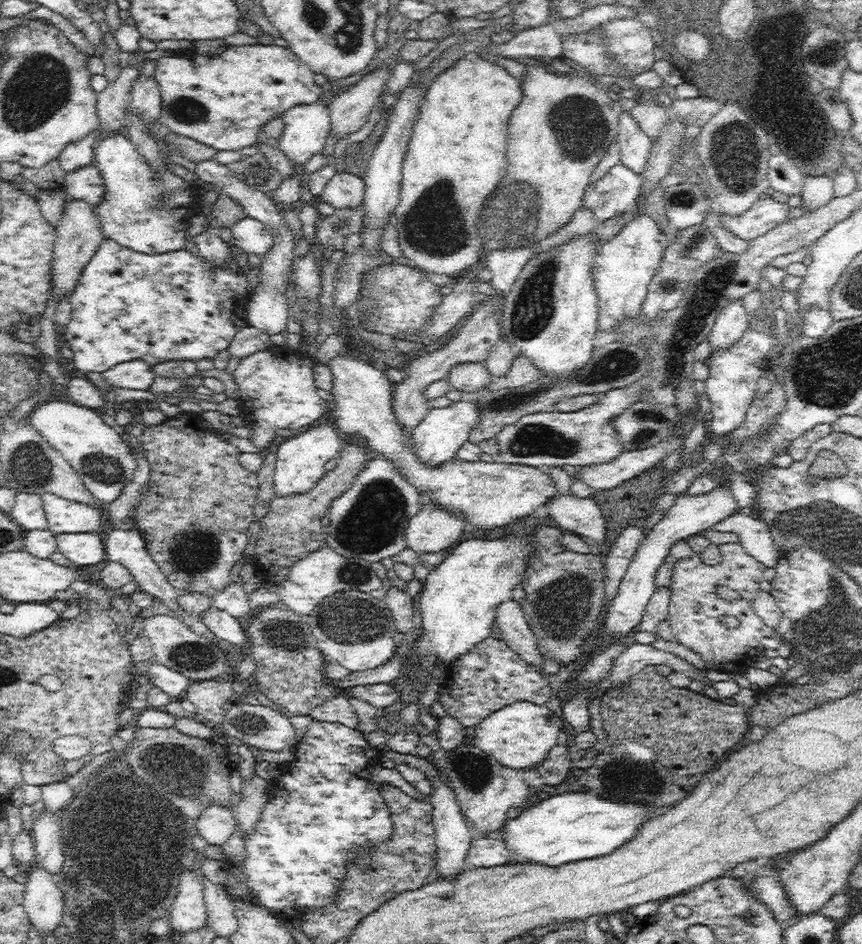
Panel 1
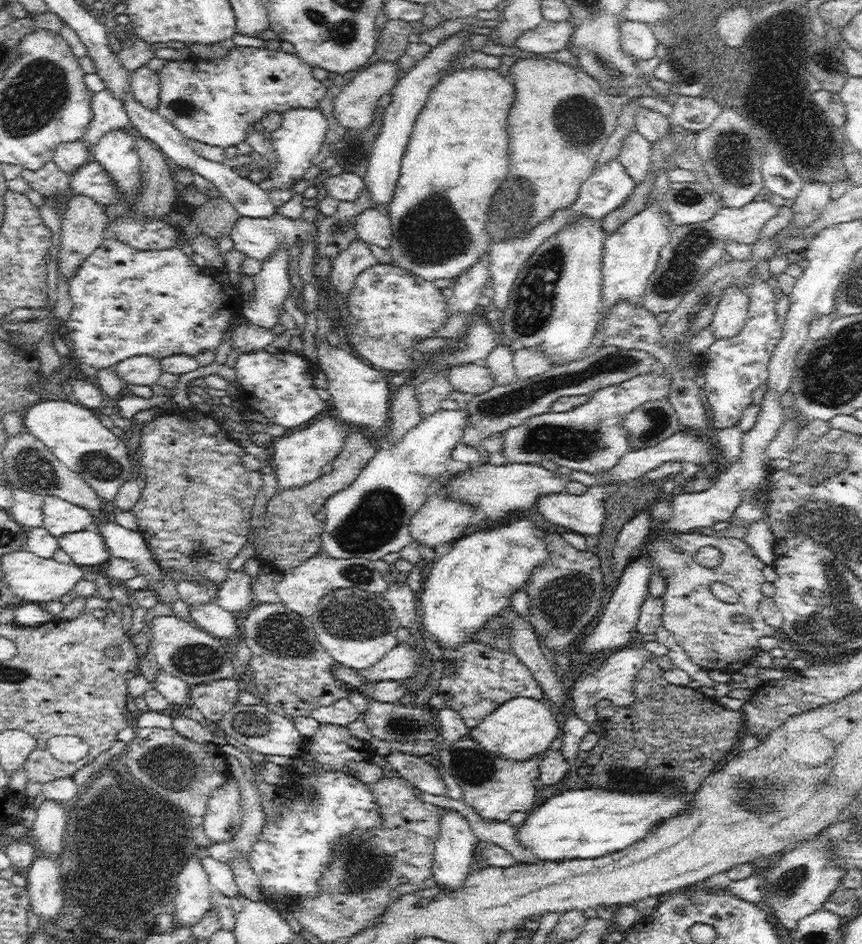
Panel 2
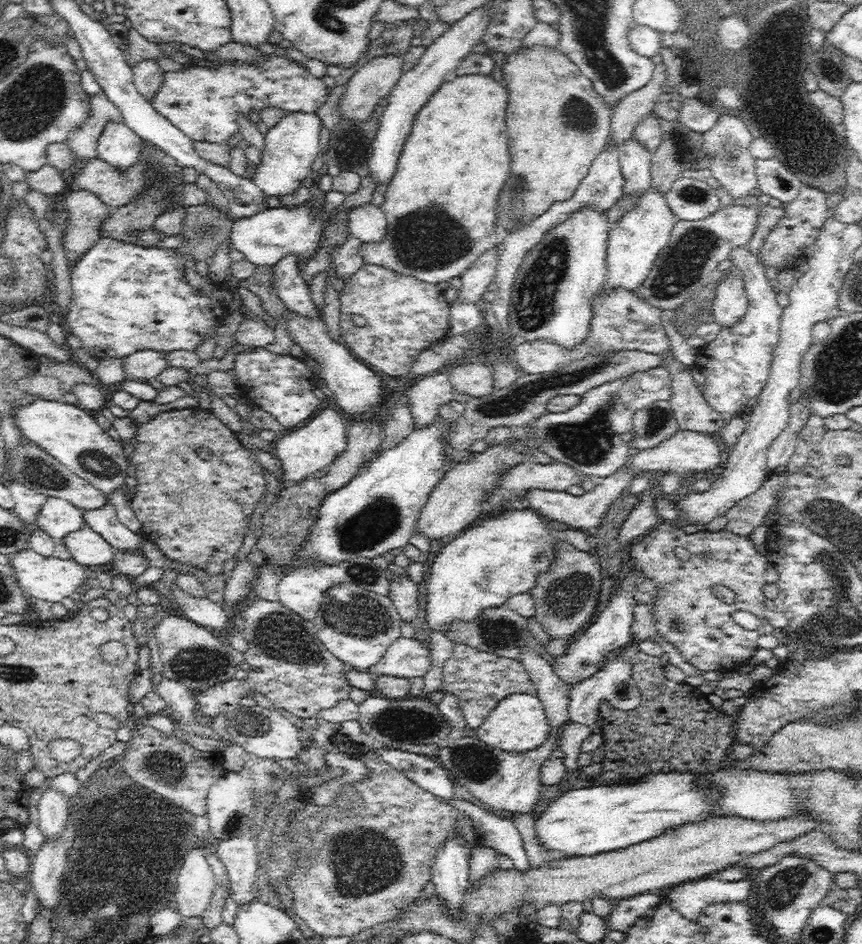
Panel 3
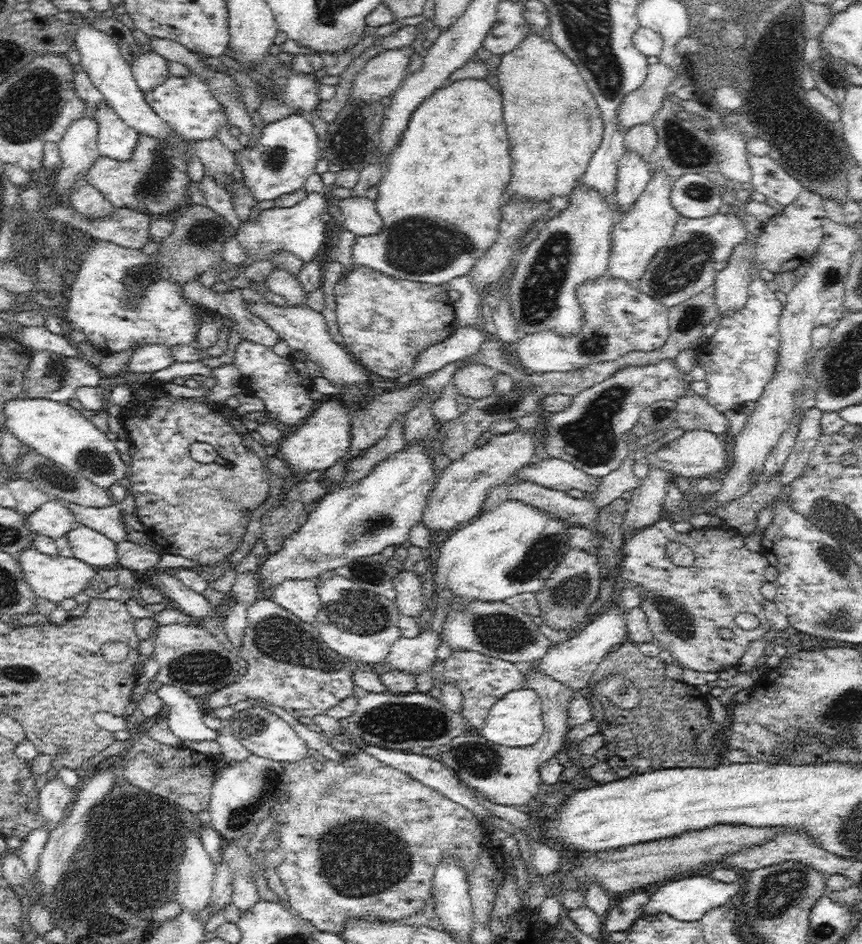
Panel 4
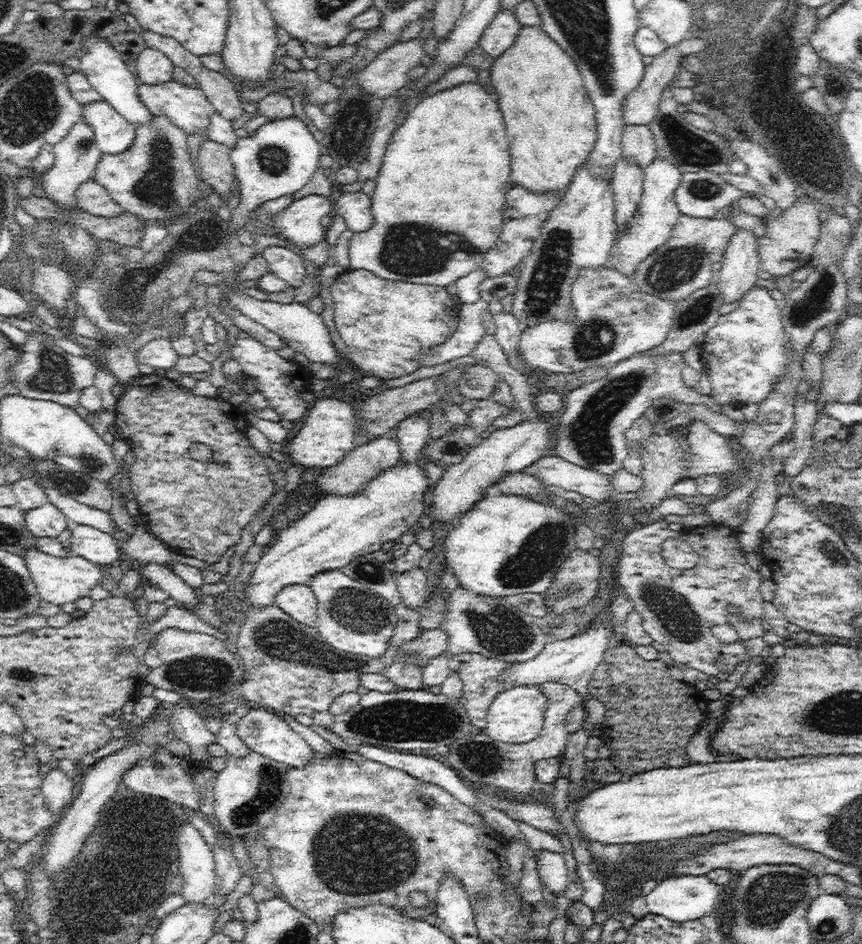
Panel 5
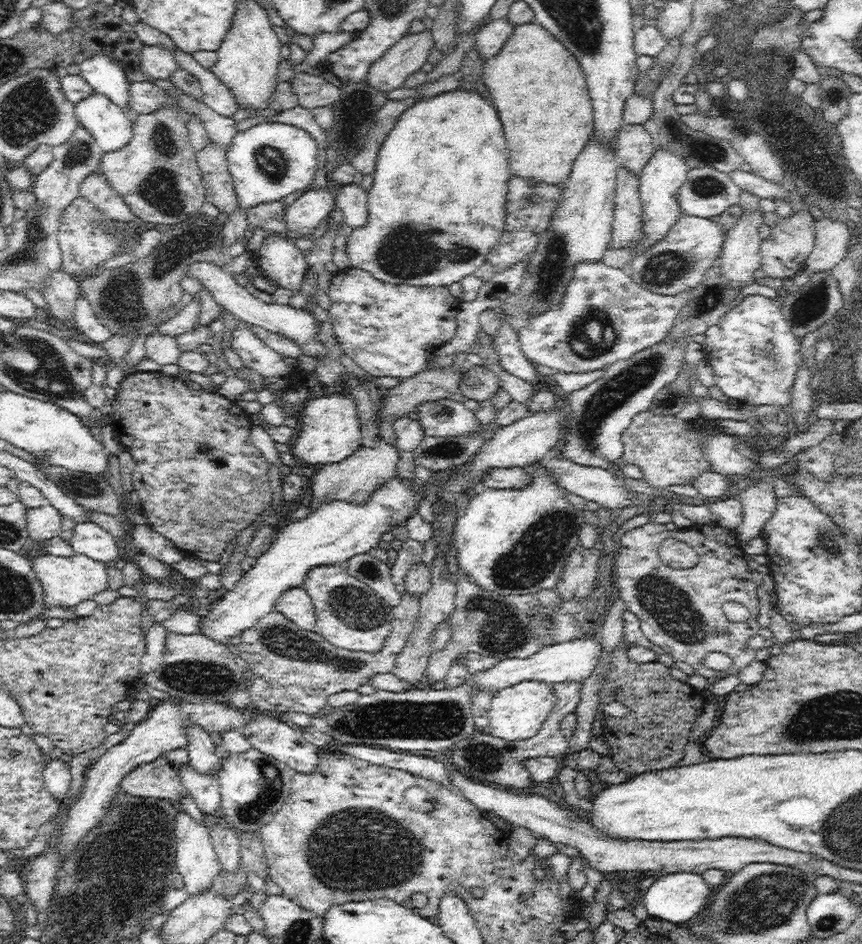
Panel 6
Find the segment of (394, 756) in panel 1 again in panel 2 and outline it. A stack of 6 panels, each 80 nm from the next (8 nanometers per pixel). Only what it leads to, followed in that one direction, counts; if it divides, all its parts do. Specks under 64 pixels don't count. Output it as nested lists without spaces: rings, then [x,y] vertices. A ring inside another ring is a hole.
[[[446,809],[443,815],[433,854],[432,876],[440,887],[456,892],[471,872],[478,841],[458,811]]]

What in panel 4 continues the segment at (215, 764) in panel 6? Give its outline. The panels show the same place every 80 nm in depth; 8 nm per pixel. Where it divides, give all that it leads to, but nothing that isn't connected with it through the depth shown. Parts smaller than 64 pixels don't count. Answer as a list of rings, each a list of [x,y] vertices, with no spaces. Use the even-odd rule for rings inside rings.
[[[163,684],[156,695],[170,706],[165,717],[176,736],[196,742],[217,740],[219,731],[209,729],[202,721],[205,711],[200,700],[170,684]]]

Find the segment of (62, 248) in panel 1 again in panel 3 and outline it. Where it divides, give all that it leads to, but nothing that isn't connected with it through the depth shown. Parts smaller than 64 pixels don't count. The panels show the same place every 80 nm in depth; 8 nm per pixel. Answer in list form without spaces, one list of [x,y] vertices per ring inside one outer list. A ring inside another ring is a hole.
[[[69,190],[66,194],[68,224],[63,234],[63,250],[68,264],[79,261],[101,238],[100,226],[112,208],[89,190]]]

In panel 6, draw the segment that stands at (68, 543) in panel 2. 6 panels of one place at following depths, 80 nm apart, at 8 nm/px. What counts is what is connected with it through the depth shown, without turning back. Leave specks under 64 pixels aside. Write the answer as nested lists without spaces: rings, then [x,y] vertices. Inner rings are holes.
[[[92,520],[75,523],[69,543],[75,553],[84,554],[100,563],[119,559],[116,538]]]

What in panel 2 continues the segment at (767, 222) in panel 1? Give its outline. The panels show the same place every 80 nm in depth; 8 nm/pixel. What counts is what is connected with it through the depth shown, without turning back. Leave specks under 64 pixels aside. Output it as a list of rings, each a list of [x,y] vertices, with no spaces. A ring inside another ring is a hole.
[[[759,197],[740,208],[722,205],[706,222],[676,225],[671,239],[660,250],[656,270],[650,276],[640,304],[652,315],[661,312],[672,313],[684,300],[684,296],[702,280],[706,271],[720,262],[727,252],[726,241],[753,245],[760,236],[760,228],[776,214],[778,214],[778,207]]]

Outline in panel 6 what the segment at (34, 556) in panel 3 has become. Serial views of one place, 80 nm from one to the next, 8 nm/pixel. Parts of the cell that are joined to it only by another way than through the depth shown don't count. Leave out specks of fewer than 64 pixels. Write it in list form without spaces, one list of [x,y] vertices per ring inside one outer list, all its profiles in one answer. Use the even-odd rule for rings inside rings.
[[[47,553],[32,559],[31,562],[36,578],[42,585],[46,607],[76,606],[83,600],[93,600],[95,594],[109,588],[108,574],[104,563],[94,561],[84,554],[74,553],[70,557],[60,557]]]

